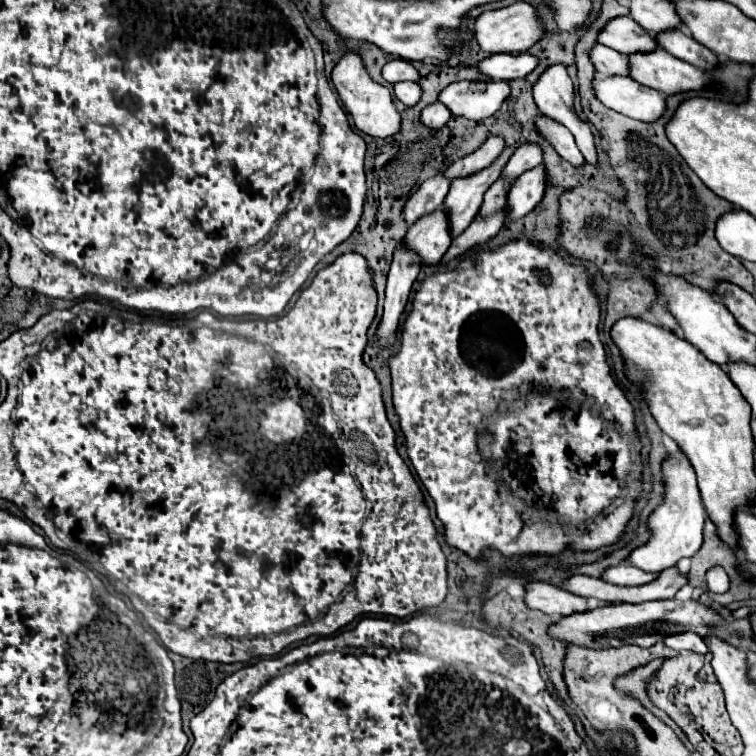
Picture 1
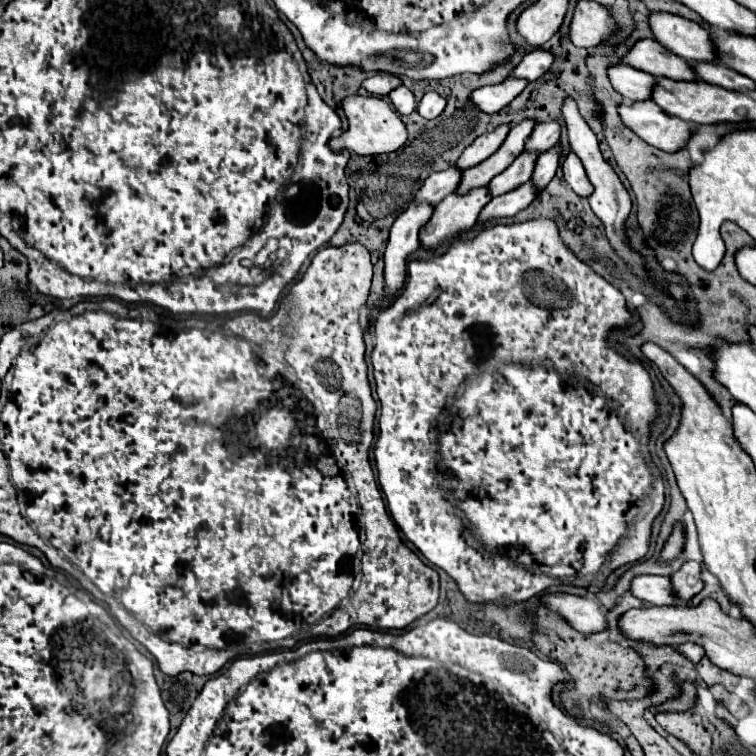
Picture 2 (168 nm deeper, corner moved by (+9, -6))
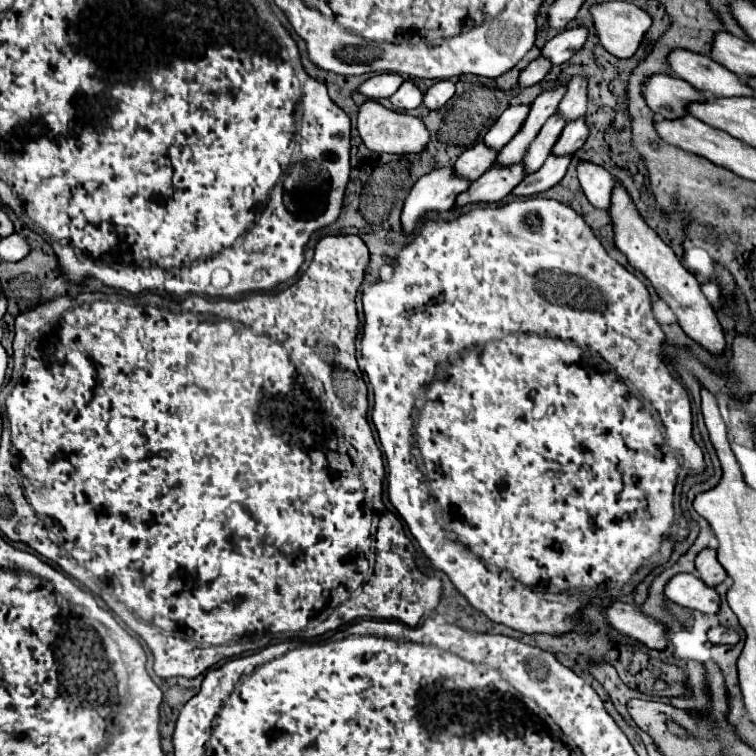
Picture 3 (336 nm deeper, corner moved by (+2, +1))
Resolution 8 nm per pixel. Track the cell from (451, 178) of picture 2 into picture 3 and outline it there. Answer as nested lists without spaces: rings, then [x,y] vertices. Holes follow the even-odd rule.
[[[483,141],[473,145],[471,149],[467,149],[455,163],[455,169],[457,173],[461,173],[463,177],[469,177],[469,179],[479,179],[487,169],[491,169],[497,161],[497,155],[499,151],[495,149],[489,149]]]

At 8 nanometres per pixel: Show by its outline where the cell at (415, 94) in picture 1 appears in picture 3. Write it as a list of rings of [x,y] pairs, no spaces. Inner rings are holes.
[[[405,81],[391,97],[389,101],[393,103],[393,107],[397,111],[403,111],[403,109],[417,109],[421,103],[423,103],[423,93],[417,89],[415,83],[411,81]]]

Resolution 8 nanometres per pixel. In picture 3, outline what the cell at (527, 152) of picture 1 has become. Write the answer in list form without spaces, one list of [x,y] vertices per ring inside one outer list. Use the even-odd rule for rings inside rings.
[[[577,73],[569,81],[569,89],[557,111],[561,115],[565,115],[567,121],[573,121],[573,119],[585,115],[585,109],[587,109],[587,75]]]

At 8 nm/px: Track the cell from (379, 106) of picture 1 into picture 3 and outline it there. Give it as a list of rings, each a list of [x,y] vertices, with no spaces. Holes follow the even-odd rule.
[[[367,101],[359,109],[359,121],[357,121],[359,135],[367,149],[375,153],[391,153],[391,155],[417,155],[427,149],[429,143],[429,131],[425,123],[417,117],[411,117],[407,113],[397,113],[391,109],[385,109],[377,101]]]

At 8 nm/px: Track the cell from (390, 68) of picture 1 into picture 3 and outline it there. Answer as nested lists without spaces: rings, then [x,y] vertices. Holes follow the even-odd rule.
[[[379,73],[367,79],[365,83],[361,83],[357,91],[365,95],[367,99],[383,99],[383,97],[391,97],[399,89],[401,83],[403,79],[395,73]]]

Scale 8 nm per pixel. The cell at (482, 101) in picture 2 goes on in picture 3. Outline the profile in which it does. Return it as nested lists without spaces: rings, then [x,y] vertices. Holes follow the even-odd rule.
[[[537,57],[535,61],[529,63],[529,67],[525,67],[521,71],[521,85],[535,85],[539,81],[543,81],[543,77],[549,73],[551,69],[551,61],[547,57]]]

